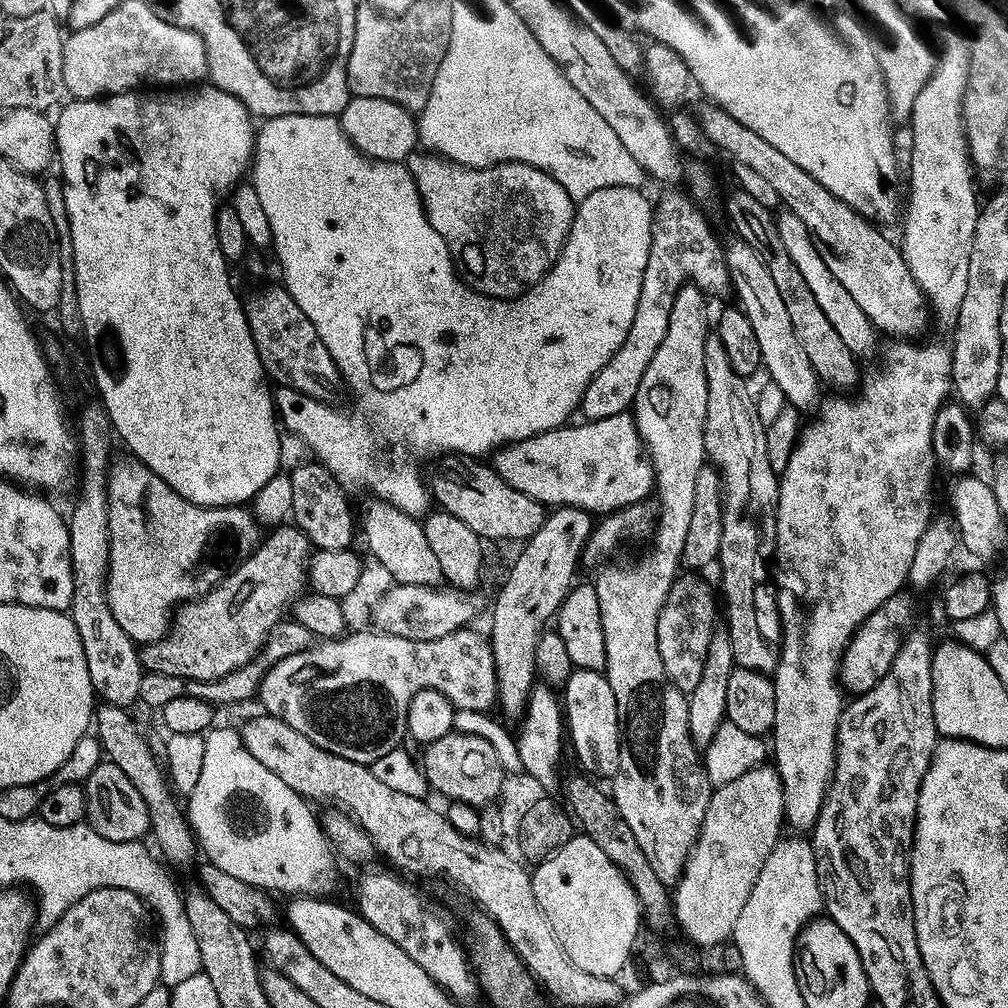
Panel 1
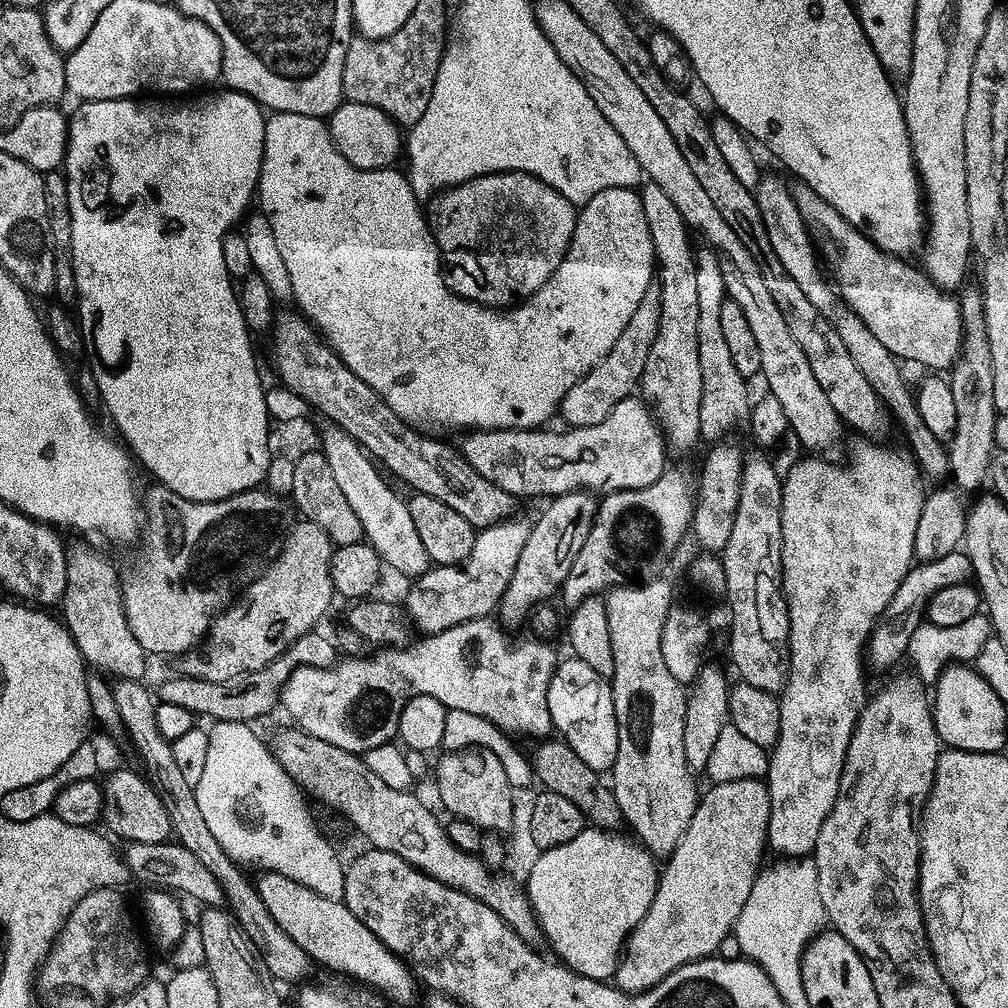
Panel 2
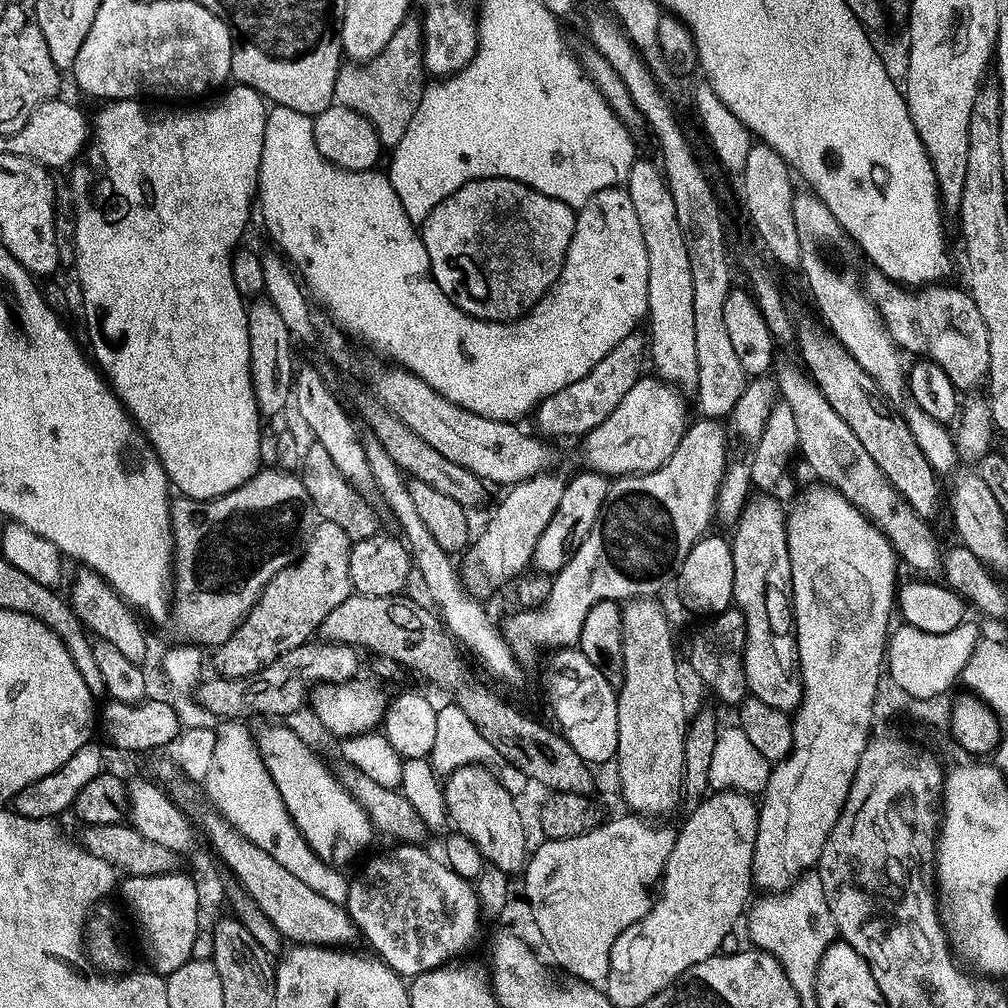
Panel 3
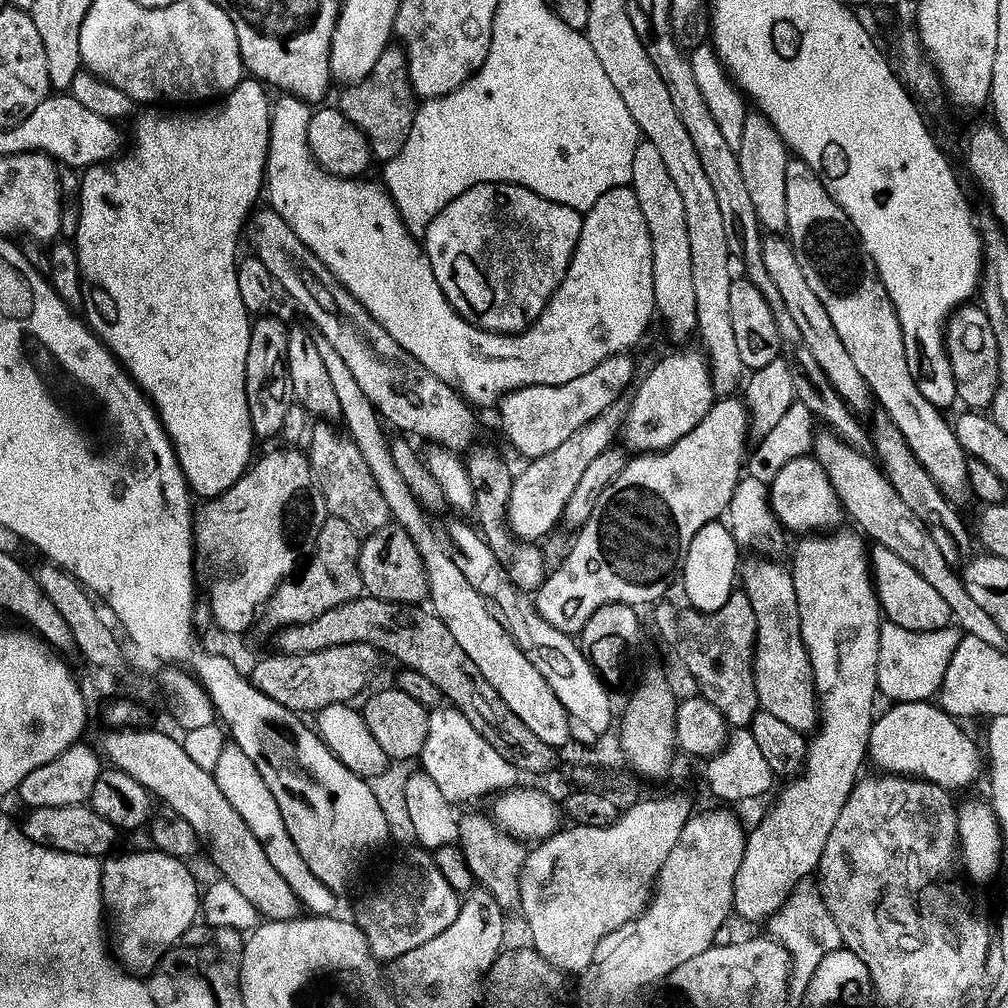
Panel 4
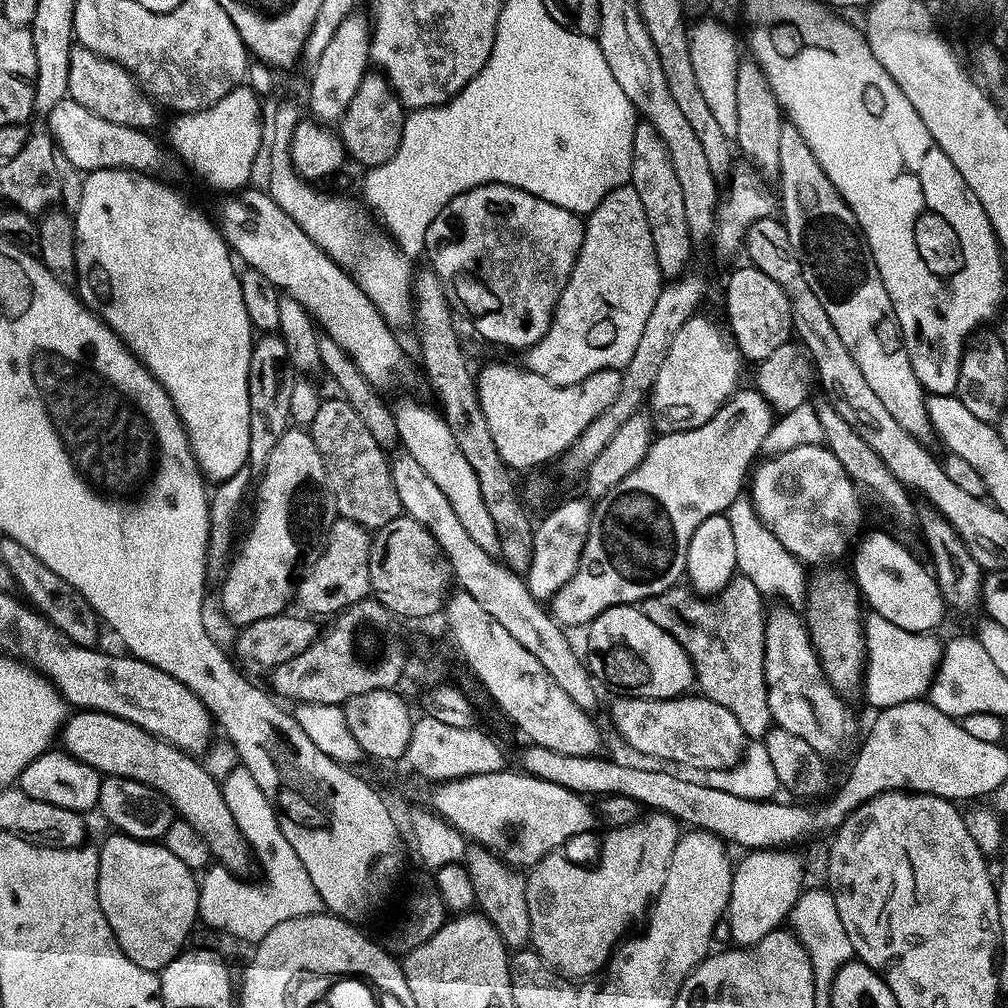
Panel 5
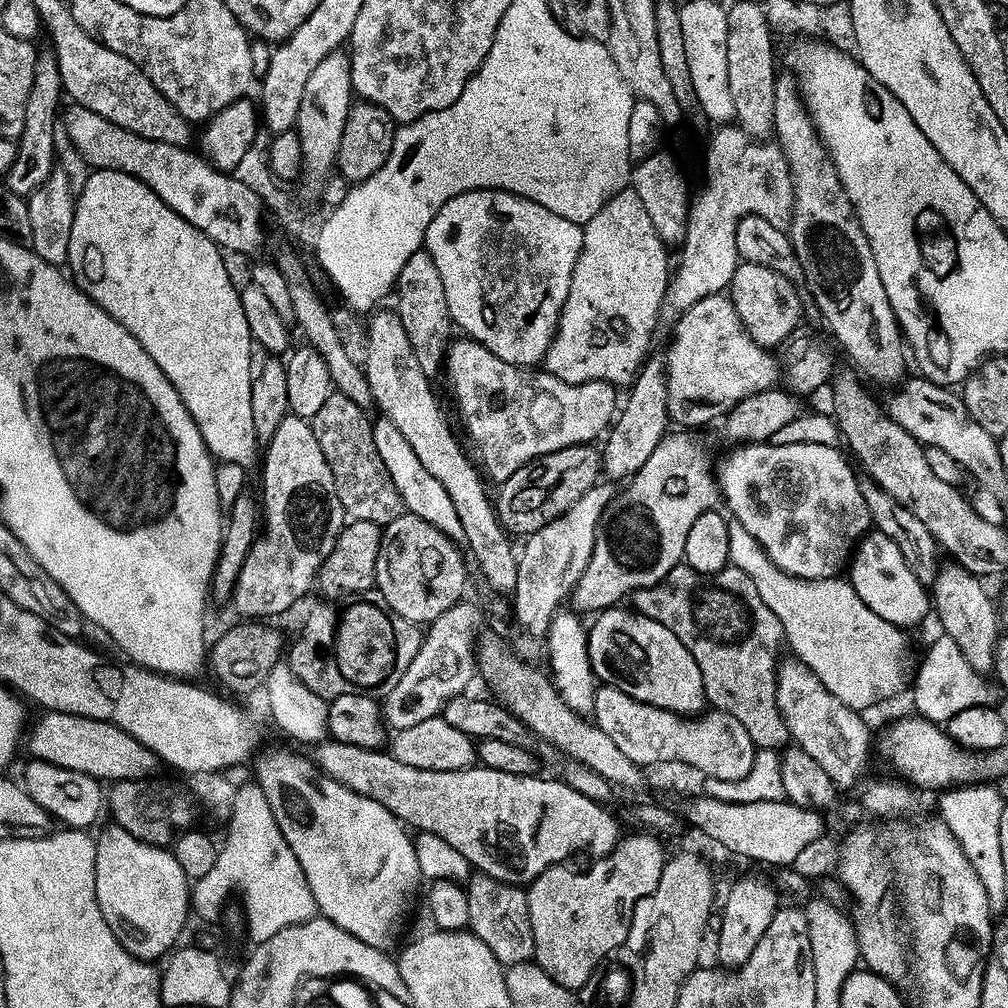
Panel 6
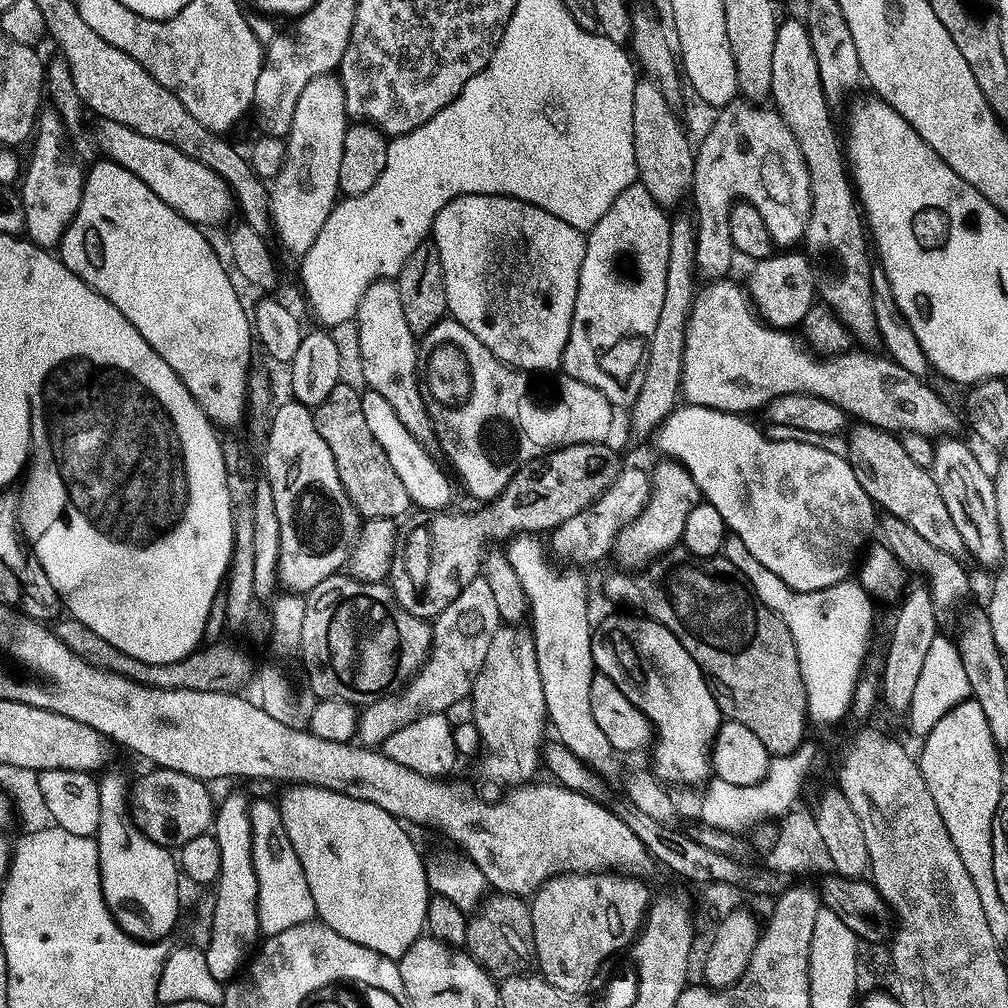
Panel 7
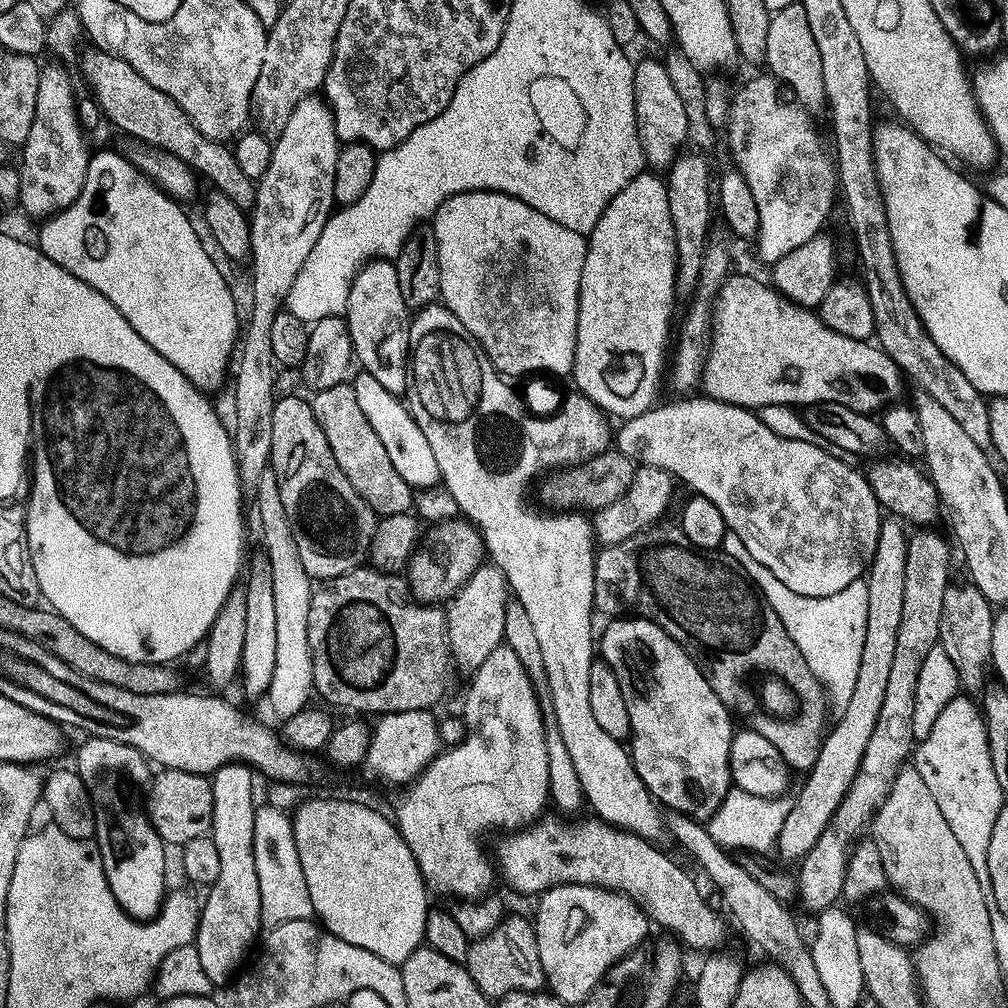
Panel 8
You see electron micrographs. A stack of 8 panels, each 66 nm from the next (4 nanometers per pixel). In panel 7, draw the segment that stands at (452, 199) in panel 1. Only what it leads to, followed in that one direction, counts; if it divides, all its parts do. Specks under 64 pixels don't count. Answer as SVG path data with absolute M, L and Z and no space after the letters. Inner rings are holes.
M470 194L469 196L454 198L446 206L442 206L442 210L432 221L430 240L431 243L435 244L438 250L438 258L442 262L446 302L451 319L458 321L462 326L466 326L466 330L470 330L470 334L474 334L474 338L478 338L478 342L482 342L482 346L486 346L486 350L490 350L502 364L507 364L510 368L533 374L532 372L540 372L543 368L559 369L561 367L564 347L570 334L570 322L576 305L582 258L586 258L585 233L574 230L574 226L562 222L562 218L554 218L554 214L546 214L546 210L542 210L538 206L530 206L521 200L515 200L509 196Z

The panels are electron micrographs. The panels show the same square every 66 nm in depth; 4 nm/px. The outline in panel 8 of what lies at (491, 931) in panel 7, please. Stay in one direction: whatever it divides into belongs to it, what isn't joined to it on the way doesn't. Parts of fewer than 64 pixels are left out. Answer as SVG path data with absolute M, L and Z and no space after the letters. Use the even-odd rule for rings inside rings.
M505 915L500 925L484 936L475 937L468 945L468 973L489 998L499 998L511 992L539 992L545 987L542 958L538 958L536 930L531 919Z

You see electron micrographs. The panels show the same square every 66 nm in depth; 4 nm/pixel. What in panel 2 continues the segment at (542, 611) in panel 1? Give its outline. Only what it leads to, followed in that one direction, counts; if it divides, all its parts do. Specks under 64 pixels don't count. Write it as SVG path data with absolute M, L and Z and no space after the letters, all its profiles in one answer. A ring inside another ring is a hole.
M587 490L554 496L545 504L548 505L544 513L536 521L531 521L526 546L522 546L522 554L518 554L518 566L514 566L514 578L510 578L510 586L500 599L498 616L505 625L520 624L523 620L525 623L537 605L551 601L548 599L563 589L574 566L574 558L578 558L582 542L596 521L598 500Z

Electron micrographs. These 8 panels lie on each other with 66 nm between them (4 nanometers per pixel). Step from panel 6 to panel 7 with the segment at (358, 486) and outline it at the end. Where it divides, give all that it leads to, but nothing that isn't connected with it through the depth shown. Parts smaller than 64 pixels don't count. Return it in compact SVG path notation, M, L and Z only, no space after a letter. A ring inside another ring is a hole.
M341 382L330 390L326 402L314 409L316 429L322 434L326 446L330 446L330 454L334 454L334 466L338 466L338 478L342 478L342 486L364 520L386 518L399 521L400 516L413 507L410 494L406 494L406 486L394 474L394 466L390 466L390 458L386 458L386 450L378 446L378 438L370 434L366 426L366 414L362 414L361 389L356 389L348 382Z

